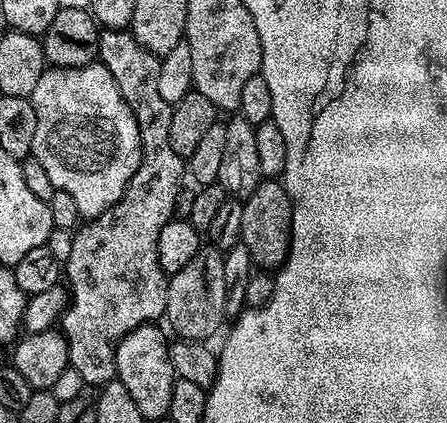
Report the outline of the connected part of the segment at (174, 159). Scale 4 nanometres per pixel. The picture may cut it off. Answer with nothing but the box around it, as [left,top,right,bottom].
[58,30,186,386]

